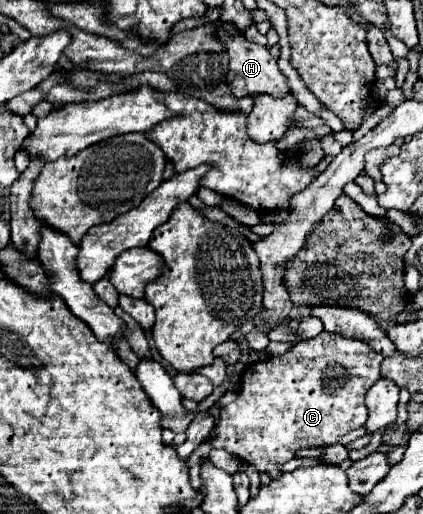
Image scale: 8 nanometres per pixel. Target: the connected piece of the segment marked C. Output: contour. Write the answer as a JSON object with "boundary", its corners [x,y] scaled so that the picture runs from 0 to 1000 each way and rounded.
{"boundary":[[[759,646],[726,665],[697,669],[669,693],[641,693],[631,700],[589,708],[570,728],[560,778],[522,794],[518,821],[489,848],[489,860],[504,872],[527,872],[556,883],[579,903],[598,903],[612,918],[631,918],[641,922],[641,930],[660,930],[664,907],[678,895],[697,891],[697,879],[707,872],[797,864],[811,844],[863,825],[863,767],[901,735],[901,704],[905,693],[891,689],[872,669],[801,650]]]}

